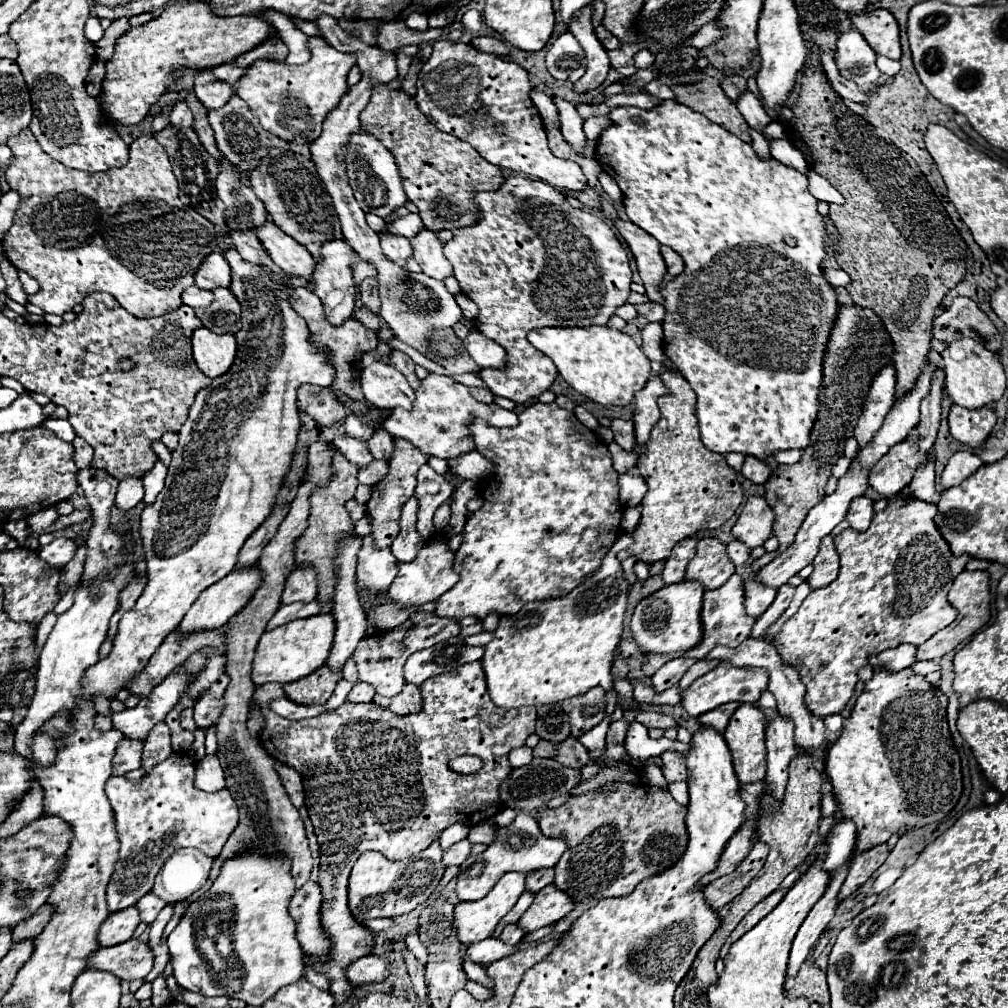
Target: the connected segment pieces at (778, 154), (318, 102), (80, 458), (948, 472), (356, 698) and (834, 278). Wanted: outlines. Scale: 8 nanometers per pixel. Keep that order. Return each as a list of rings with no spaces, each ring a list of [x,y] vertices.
[[[782,138],[782,140],[772,140],[770,142],[770,152],[772,152],[772,158],[778,160],[780,164],[784,166],[790,166],[794,170],[798,170],[800,174],[808,174],[808,164],[806,160],[802,158],[802,152],[798,152],[798,148],[790,146],[790,140],[788,138]]]
[[[310,38],[310,52],[312,52],[312,58],[302,66],[290,66],[290,64],[278,66],[276,62],[256,62],[256,66],[250,66],[250,70],[246,70],[242,80],[234,86],[236,94],[242,100],[246,100],[250,112],[260,120],[262,128],[286,142],[310,144],[320,136],[322,120],[326,118],[330,110],[334,110],[334,106],[338,106],[342,96],[346,96],[348,92],[346,74],[352,68],[352,64],[356,64],[354,54],[342,54],[334,50],[332,46],[326,44],[324,38]]]
[[[74,438],[72,442],[74,446],[74,462],[78,468],[88,468],[90,466],[90,460],[92,460],[92,450],[90,450],[90,444],[86,444],[82,438]]]
[[[956,452],[948,460],[948,464],[946,464],[944,472],[942,472],[942,486],[944,488],[958,486],[964,478],[974,474],[982,464],[984,462],[976,454],[972,454],[972,452]]]
[[[356,684],[348,694],[348,702],[372,702],[374,694],[374,688],[370,688],[368,684]]]
[[[824,268],[824,278],[830,280],[832,286],[846,286],[850,280],[848,280],[848,274],[844,270],[836,270],[836,268]]]

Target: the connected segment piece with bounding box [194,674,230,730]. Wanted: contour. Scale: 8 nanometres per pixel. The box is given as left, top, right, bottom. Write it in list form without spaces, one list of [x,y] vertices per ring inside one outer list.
[[[222,674],[218,678],[218,682],[214,682],[214,686],[194,704],[194,720],[196,726],[202,730],[208,730],[210,726],[218,724],[218,718],[224,710],[224,690],[228,686],[228,674]]]

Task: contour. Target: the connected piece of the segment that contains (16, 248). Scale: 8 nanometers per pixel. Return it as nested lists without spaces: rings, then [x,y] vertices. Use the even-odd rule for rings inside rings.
[[[20,130],[8,140],[12,160],[4,170],[10,190],[20,194],[20,204],[14,216],[14,226],[2,238],[6,258],[18,268],[38,280],[40,290],[28,296],[28,302],[48,314],[70,312],[92,292],[112,294],[124,310],[136,318],[162,316],[182,306],[180,294],[186,284],[194,282],[198,270],[198,256],[206,258],[216,250],[214,224],[194,210],[186,210],[178,198],[178,182],[162,146],[154,136],[140,136],[130,146],[130,160],[122,168],[112,168],[98,174],[86,174],[66,168],[42,154],[30,130]]]

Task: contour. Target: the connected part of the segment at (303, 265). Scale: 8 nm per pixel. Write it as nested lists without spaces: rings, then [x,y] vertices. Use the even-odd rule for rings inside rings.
[[[268,220],[266,226],[258,228],[258,240],[266,248],[272,262],[280,266],[286,274],[302,276],[308,282],[312,282],[316,260],[312,258],[312,254],[308,254],[308,250],[302,244],[298,244],[288,234],[282,234],[282,230],[274,226],[274,222]]]

